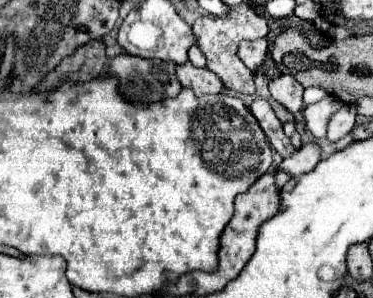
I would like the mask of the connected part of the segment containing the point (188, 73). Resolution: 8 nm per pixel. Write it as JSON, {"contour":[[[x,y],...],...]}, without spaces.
{"contour":[[[189,61],[185,65],[177,67],[177,79],[179,79],[181,87],[193,89],[193,93],[197,97],[201,97],[205,93],[221,93],[223,91],[223,83],[219,81],[219,77],[213,75],[213,71],[197,69]]]}

